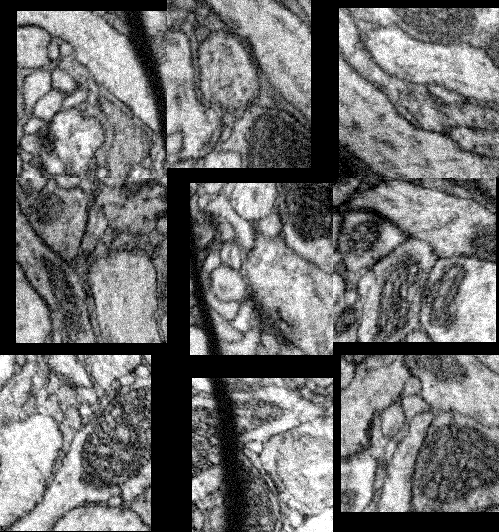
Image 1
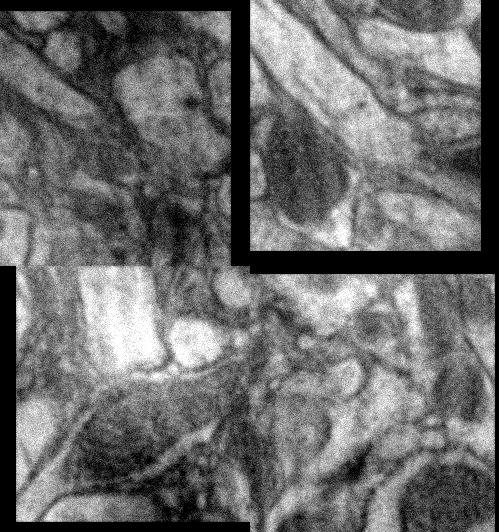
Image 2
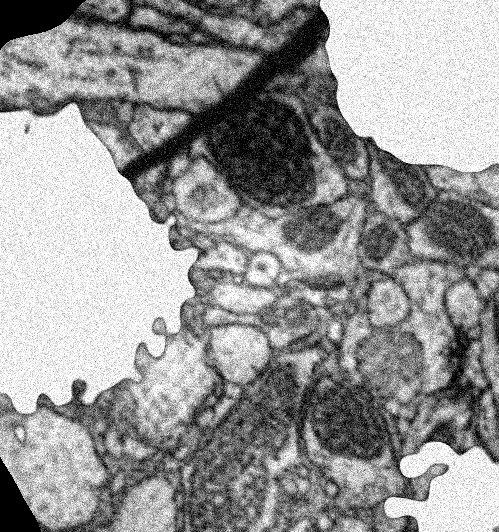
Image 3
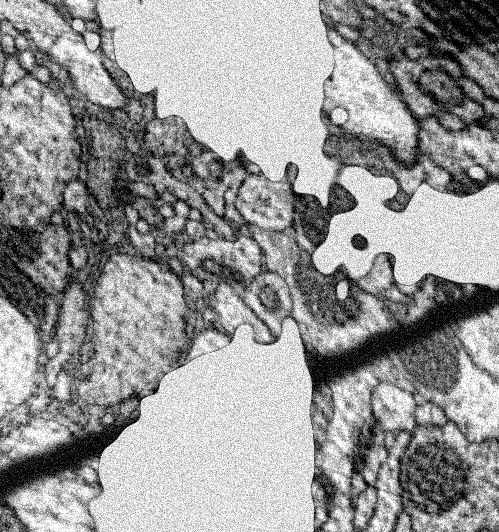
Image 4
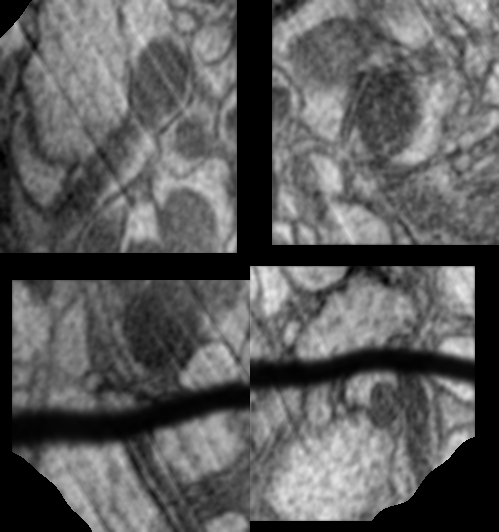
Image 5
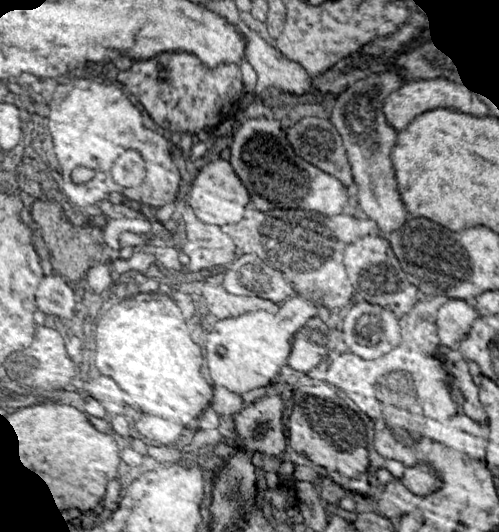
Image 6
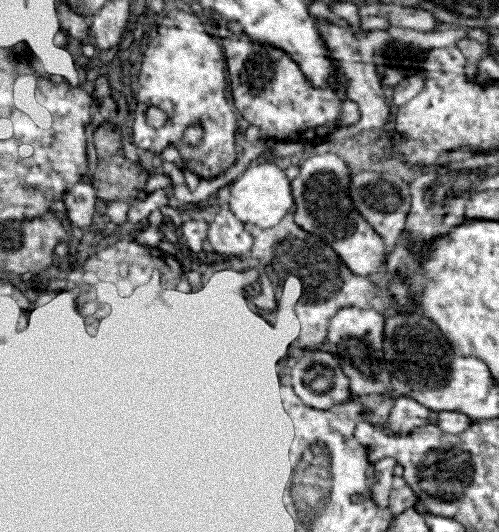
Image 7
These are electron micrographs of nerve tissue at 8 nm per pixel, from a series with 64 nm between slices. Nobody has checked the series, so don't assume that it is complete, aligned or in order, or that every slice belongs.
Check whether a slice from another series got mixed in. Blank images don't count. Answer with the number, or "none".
none

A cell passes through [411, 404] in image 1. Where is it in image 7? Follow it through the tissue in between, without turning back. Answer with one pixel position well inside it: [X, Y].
[451, 422]

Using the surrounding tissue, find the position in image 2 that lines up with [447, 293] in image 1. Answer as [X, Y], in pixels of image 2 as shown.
[489, 318]

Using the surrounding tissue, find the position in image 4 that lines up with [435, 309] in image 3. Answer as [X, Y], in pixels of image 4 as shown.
[365, 388]

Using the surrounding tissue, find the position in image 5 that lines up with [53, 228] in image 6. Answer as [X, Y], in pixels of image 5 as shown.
[268, 414]

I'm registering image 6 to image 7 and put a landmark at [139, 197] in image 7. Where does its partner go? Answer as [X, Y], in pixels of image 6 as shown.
[105, 250]

